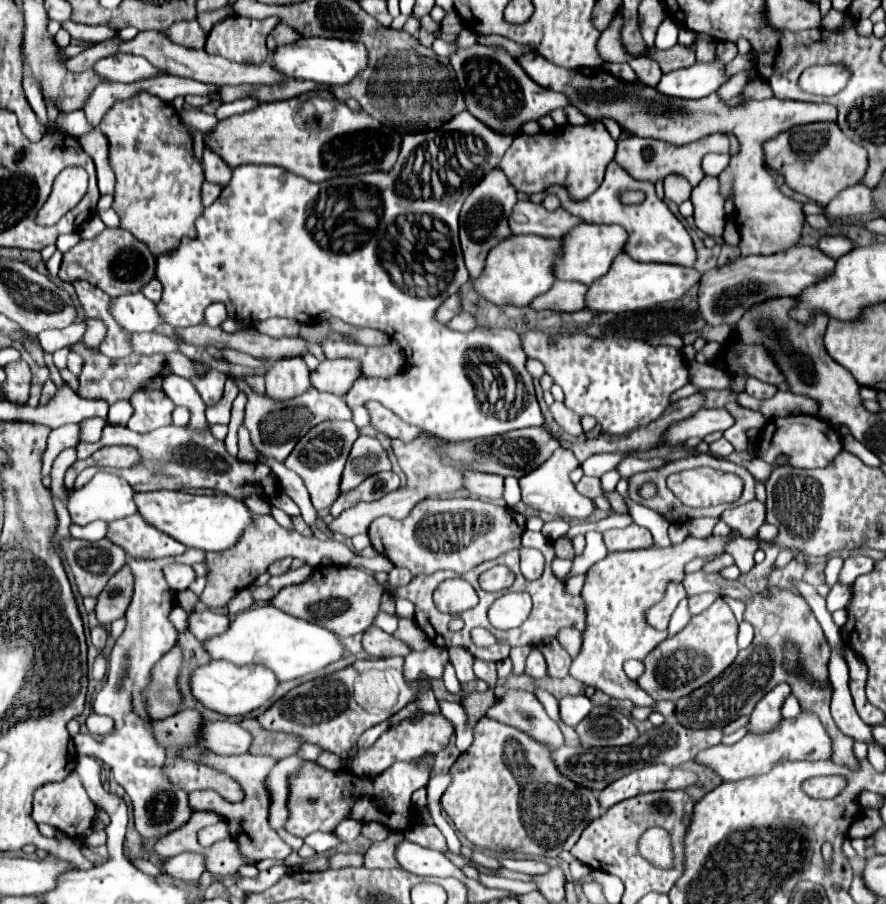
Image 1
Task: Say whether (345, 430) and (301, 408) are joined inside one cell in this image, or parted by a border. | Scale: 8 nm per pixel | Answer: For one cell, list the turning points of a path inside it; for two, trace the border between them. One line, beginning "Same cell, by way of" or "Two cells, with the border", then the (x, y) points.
Two cells, with the border (283, 462), (288, 458), (288, 455), (293, 453), (296, 443), (316, 425), (329, 420), (351, 420)

